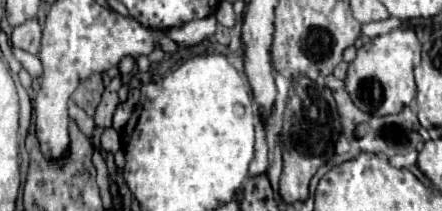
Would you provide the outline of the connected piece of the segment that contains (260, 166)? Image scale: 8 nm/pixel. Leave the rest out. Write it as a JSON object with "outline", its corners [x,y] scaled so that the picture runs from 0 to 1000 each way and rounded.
{"outline":[[[586,607],[581,616],[581,673],[577,673],[577,749],[563,787],[563,834],[581,834],[581,825],[595,825],[604,806],[604,673],[600,654],[586,654]]]}

